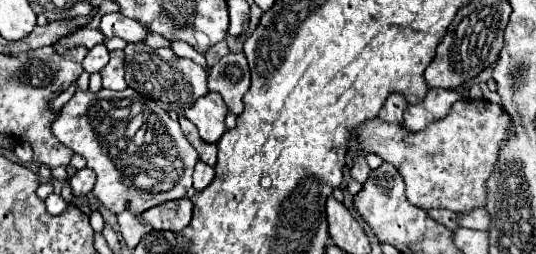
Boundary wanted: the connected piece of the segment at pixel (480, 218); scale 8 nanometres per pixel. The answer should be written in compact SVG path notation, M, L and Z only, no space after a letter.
M476 209L476 211L472 211L470 215L468 215L468 213L462 213L462 215L458 215L458 223L460 223L462 227L488 231L488 227L490 227L490 213L488 213L486 209Z

